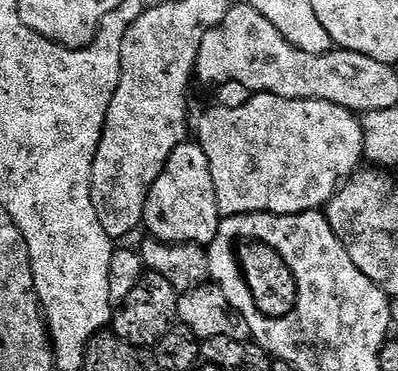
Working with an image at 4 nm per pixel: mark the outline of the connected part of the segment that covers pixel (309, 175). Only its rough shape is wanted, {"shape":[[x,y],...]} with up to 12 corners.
{"shape":[[258,92],[194,124],[221,209],[323,209],[361,121]]}

